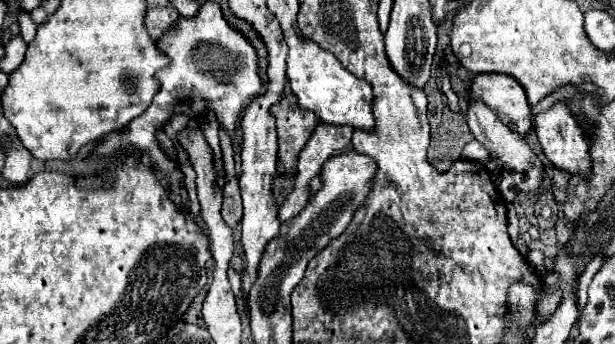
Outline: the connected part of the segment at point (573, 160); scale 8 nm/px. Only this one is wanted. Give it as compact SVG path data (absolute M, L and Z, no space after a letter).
M556 101L548 111L542 111L534 117L534 129L538 141L542 145L544 155L552 161L552 165L566 169L568 173L588 173L590 171L590 155L588 155L588 141L580 129L576 115L572 115L568 101Z

